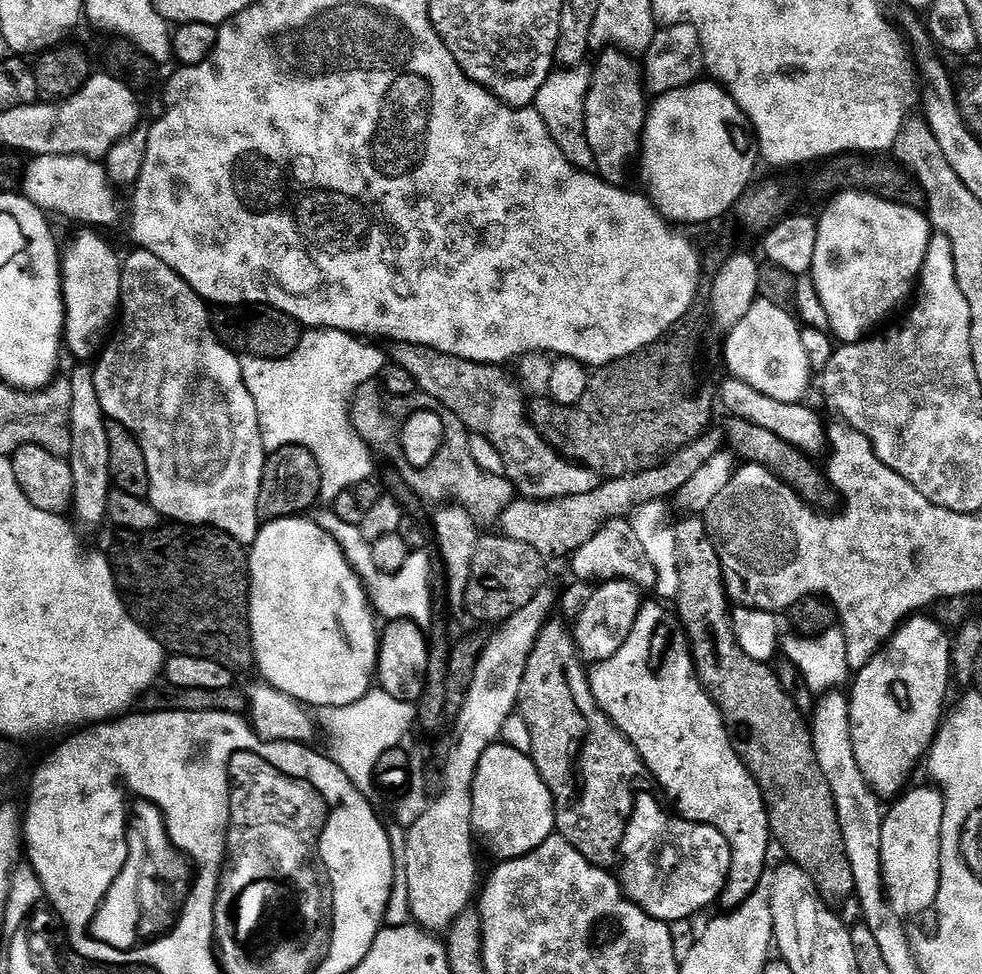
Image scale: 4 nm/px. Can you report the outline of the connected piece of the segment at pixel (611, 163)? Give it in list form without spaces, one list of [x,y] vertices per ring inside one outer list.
[[[609,46],[599,53],[596,68],[591,69],[592,81],[584,103],[586,138],[592,147],[594,168],[600,179],[617,186],[625,183],[628,163],[637,159],[644,120],[648,117],[649,97],[644,90],[642,68],[629,53]]]

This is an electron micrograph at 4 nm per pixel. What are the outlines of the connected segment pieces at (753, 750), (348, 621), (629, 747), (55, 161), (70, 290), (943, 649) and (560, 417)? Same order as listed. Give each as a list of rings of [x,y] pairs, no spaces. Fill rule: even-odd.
[[[696,514],[685,515],[685,520],[680,520],[674,524],[674,542],[676,543],[676,553],[678,554],[678,582],[680,583],[680,593],[677,594],[674,601],[678,609],[678,615],[685,632],[688,633],[688,643],[692,646],[692,661],[696,664],[696,675],[701,684],[708,689],[709,696],[718,706],[718,710],[724,716],[724,724],[728,727],[728,734],[732,738],[732,745],[736,748],[740,760],[750,770],[750,774],[758,782],[758,786],[764,795],[764,805],[768,807],[768,821],[772,827],[772,839],[777,845],[784,847],[784,852],[791,863],[796,864],[809,878],[814,882],[818,894],[830,906],[837,906],[843,900],[851,901],[853,899],[856,887],[854,886],[854,874],[850,870],[850,858],[846,858],[846,846],[842,842],[842,826],[838,826],[838,810],[834,806],[834,794],[830,794],[830,786],[826,786],[826,778],[822,778],[822,770],[818,766],[818,758],[814,754],[812,745],[812,734],[805,717],[796,708],[790,693],[780,685],[779,678],[776,676],[775,667],[769,666],[762,661],[755,661],[748,657],[740,648],[739,642],[733,632],[733,613],[730,611],[730,601],[728,599],[728,590],[724,587],[724,571],[722,562],[718,558],[718,550],[714,542],[708,536],[708,528],[705,527],[703,519]]]
[[[303,515],[287,516],[281,520],[267,521],[261,527],[260,533],[256,536],[256,541],[250,545],[248,552],[248,621],[252,631],[252,655],[254,657],[255,671],[260,671],[263,679],[270,686],[274,686],[282,694],[294,698],[300,704],[311,706],[313,704],[316,710],[331,708],[337,704],[351,704],[366,692],[371,692],[374,687],[374,677],[377,675],[376,664],[379,658],[379,648],[381,633],[376,628],[376,616],[372,613],[372,604],[368,601],[368,592],[365,581],[350,566],[346,554],[310,518]]]
[[[555,622],[545,624],[526,662],[526,674],[522,674],[518,716],[526,722],[526,726],[530,726],[530,755],[552,795],[552,804],[556,808],[556,832],[592,864],[608,866],[611,860],[613,863],[617,859],[620,843],[624,841],[628,829],[628,819],[632,816],[634,787],[628,780],[645,775],[646,769],[635,746],[598,706],[588,673],[589,669],[576,648],[573,629]]]
[[[37,156],[29,159],[22,168],[24,188],[22,195],[34,202],[46,214],[57,212],[68,220],[77,220],[80,226],[100,226],[96,224],[112,224],[116,220],[116,192],[108,179],[107,167],[99,159],[90,156]]]
[[[80,230],[62,252],[60,285],[64,291],[63,347],[72,351],[73,361],[88,362],[103,349],[121,311],[122,256],[96,230]]]
[[[913,614],[900,625],[892,634],[892,639],[887,645],[877,652],[876,656],[870,661],[861,672],[855,673],[856,681],[852,684],[852,692],[850,691],[850,699],[848,709],[850,710],[850,730],[852,731],[852,741],[854,742],[854,758],[858,758],[858,767],[861,768],[862,774],[866,778],[866,782],[872,787],[873,792],[881,798],[896,798],[905,791],[908,779],[912,776],[912,771],[916,768],[916,763],[923,761],[928,753],[928,749],[932,745],[932,741],[936,738],[936,733],[940,731],[942,725],[942,717],[945,715],[944,699],[948,696],[948,679],[953,679],[952,671],[952,640],[944,633],[944,628],[936,620],[931,620],[928,616],[920,616],[924,614]]]
[[[691,320],[681,323],[652,347],[595,369],[586,394],[575,407],[544,398],[540,409],[531,413],[532,423],[537,429],[549,428],[572,440],[571,455],[608,478],[653,468],[682,446],[688,446],[709,431],[712,420],[708,413],[711,402],[691,396],[696,384],[692,377],[696,355],[700,352],[700,324]]]

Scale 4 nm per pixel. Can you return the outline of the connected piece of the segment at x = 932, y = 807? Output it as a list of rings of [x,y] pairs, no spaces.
[[[935,786],[928,788],[909,787],[895,801],[892,809],[887,809],[882,826],[882,874],[884,891],[888,893],[888,905],[901,918],[916,916],[933,907],[940,889],[940,839],[942,838],[942,814],[944,795]]]

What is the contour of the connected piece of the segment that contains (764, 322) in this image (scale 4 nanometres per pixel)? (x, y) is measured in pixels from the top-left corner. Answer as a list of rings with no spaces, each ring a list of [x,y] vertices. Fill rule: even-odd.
[[[757,298],[744,317],[726,334],[724,364],[729,368],[728,372],[767,398],[801,403],[812,384],[814,369],[806,354],[806,346],[802,346],[800,329],[793,313],[778,310],[774,302]]]

